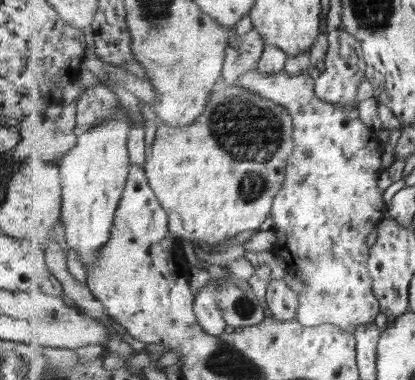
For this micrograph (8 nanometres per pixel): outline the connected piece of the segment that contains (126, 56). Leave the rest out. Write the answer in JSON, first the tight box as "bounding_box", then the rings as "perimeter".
{"bounding_box":[92,9,136,67],"perimeter":[[[127,9],[98,10],[92,24],[95,53],[105,62],[121,67],[129,60],[136,60],[127,13]]]}

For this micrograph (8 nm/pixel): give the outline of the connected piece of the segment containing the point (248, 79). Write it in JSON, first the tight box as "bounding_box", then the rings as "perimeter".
{"bounding_box":[238,69,389,334],"perimeter":[[[255,69],[240,76],[238,83],[256,95],[285,106],[294,120],[296,147],[288,160],[285,184],[272,204],[272,230],[277,239],[271,250],[288,262],[295,275],[299,274],[299,311],[295,319],[305,326],[336,324],[345,332],[356,334],[359,325],[374,323],[381,312],[368,268],[371,250],[365,240],[389,212],[383,200],[384,190],[379,189],[384,143],[377,139],[377,130],[363,124],[359,110],[351,111],[342,104],[317,98],[316,82],[308,72],[290,75],[283,70],[267,74]]]}

